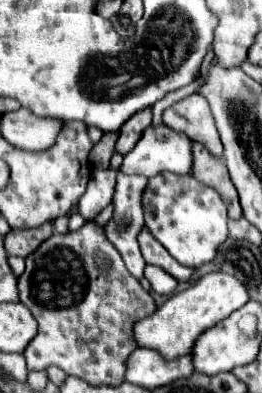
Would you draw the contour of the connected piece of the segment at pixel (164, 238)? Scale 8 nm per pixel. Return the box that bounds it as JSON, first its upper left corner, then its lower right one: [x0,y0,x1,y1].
[143,172,227,268]

